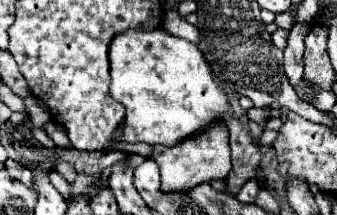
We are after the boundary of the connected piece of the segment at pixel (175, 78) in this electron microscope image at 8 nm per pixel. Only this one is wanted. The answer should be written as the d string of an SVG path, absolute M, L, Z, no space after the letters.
M165 29L127 31L117 35L109 45L111 61L111 95L125 105L125 125L113 131L111 143L149 143L175 147L181 139L201 133L213 123L223 123L229 129L229 145L233 171L227 175L227 193L237 197L239 189L257 175L261 149L249 131L233 117L227 93L213 81L211 69L205 63L195 43L169 35Z

